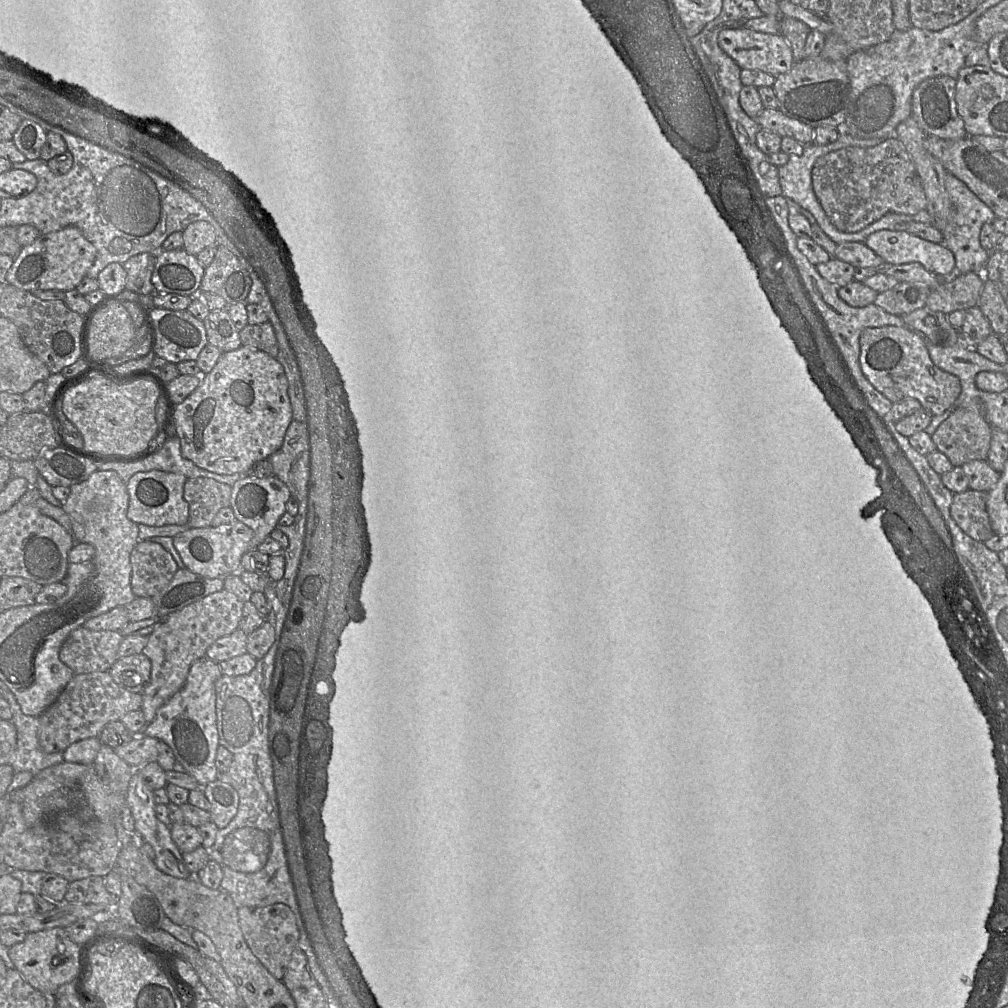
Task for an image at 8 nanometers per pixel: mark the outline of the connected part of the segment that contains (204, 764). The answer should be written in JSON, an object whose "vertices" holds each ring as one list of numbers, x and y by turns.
{"vertices":[[207,656,195,661,183,687,157,710,154,720,143,730,143,735,164,741,171,748,175,760,186,773,196,779,200,787,218,778,215,766,219,746,215,682,222,675,218,663]]}

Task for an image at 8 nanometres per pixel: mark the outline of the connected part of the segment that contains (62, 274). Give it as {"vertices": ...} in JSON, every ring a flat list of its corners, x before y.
{"vertices":[[73,225,52,226,38,230,28,243,21,246,13,258,6,275,6,283,26,291,73,290,86,276,93,255,93,245]]}

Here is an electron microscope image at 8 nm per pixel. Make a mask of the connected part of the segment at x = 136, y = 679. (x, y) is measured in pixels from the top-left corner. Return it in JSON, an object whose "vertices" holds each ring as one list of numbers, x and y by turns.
{"vertices":[[144,653,121,657,109,672,119,686,130,692,142,693,150,681,151,660]]}

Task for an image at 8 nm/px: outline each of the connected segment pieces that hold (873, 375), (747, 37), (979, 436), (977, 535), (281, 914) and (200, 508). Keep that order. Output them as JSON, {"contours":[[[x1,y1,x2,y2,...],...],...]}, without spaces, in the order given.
{"contours":[[[882,326,866,328,859,339,861,370,868,381,892,403,916,399,932,416,948,410,961,393,958,377,941,370,932,362,923,334,912,328]],[[744,27,723,29,718,34,718,44,741,69,761,70,775,78,795,63,792,49,781,33,768,34]],[[972,400,966,407,956,409,943,421,931,438,936,449,943,453,953,467,973,460,987,460,991,441,991,426,985,420,985,406,981,400]],[[969,488,955,493,950,507,951,517,961,530,982,543,995,534,987,512,987,500,988,492]],[[282,903,267,906,244,906,237,909,237,915,242,935,254,956,271,975,282,980,299,939,295,916,290,908]],[[189,478,184,498,189,505,190,528,211,526,217,513,231,504,232,487,211,478]]]}

